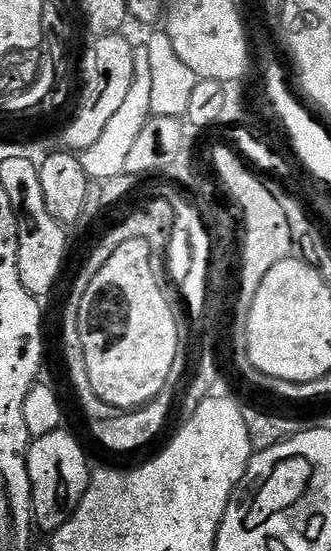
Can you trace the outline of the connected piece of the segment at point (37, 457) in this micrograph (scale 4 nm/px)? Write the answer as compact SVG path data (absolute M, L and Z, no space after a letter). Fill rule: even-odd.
M60 429L40 439L32 439L27 448L27 468L31 482L31 513L33 523L46 533L53 533L73 517L91 484L92 464L87 464L83 447L67 432Z

